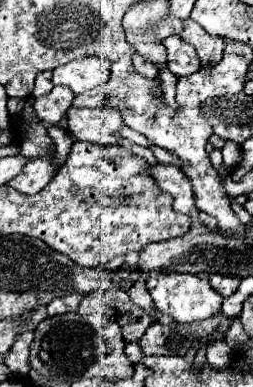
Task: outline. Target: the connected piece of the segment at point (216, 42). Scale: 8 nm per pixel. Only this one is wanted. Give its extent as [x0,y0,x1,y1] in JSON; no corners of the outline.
[180,19,224,67]

